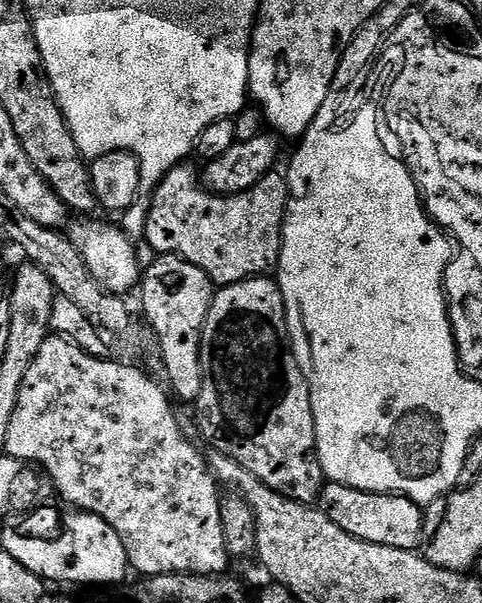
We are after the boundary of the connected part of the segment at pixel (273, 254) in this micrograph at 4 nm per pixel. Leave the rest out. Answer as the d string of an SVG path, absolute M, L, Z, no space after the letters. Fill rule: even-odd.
M183 164L172 168L172 172L164 176L148 199L151 208L147 216L146 239L157 255L175 254L177 258L196 264L196 268L203 270L218 288L277 271L282 247L282 225L286 219L286 206L290 203L290 189L285 173L271 172L264 176L264 180L260 180L260 184L248 188L248 192L212 194L203 187L196 170L190 164Z

